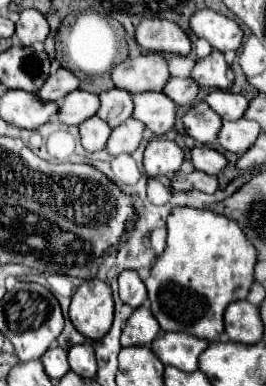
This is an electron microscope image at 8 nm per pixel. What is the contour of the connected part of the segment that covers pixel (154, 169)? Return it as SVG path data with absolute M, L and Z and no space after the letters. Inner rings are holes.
M153 139L145 147L143 167L149 177L157 177L157 175L167 175L167 173L179 171L183 159L185 159L185 153L175 141Z

